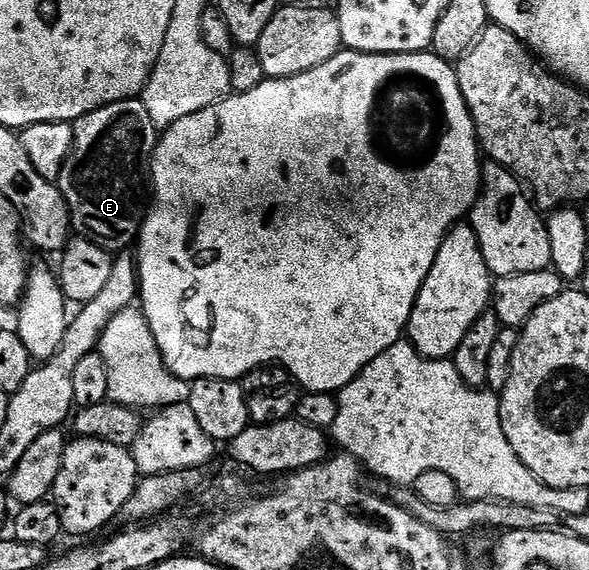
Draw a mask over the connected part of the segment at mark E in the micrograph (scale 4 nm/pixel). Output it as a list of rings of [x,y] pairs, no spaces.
[[[142,97],[105,104],[105,108],[89,112],[73,125],[73,148],[65,160],[65,168],[61,170],[57,183],[71,213],[71,229],[78,237],[89,239],[102,250],[126,251],[136,245],[138,236],[143,231],[143,221],[147,219],[153,205],[151,159],[155,156],[155,145],[161,137],[160,131],[155,129],[153,119],[149,117],[149,108],[145,108]]]

